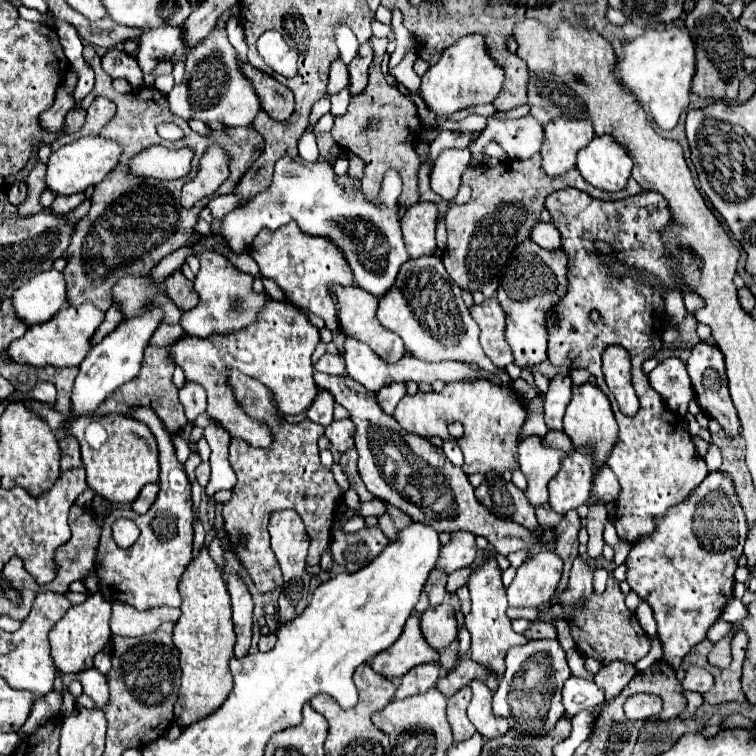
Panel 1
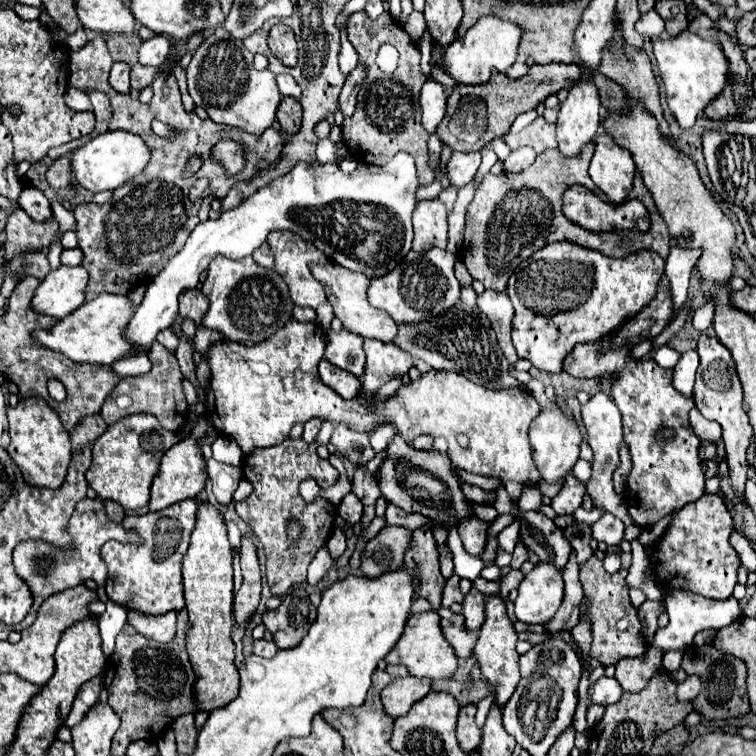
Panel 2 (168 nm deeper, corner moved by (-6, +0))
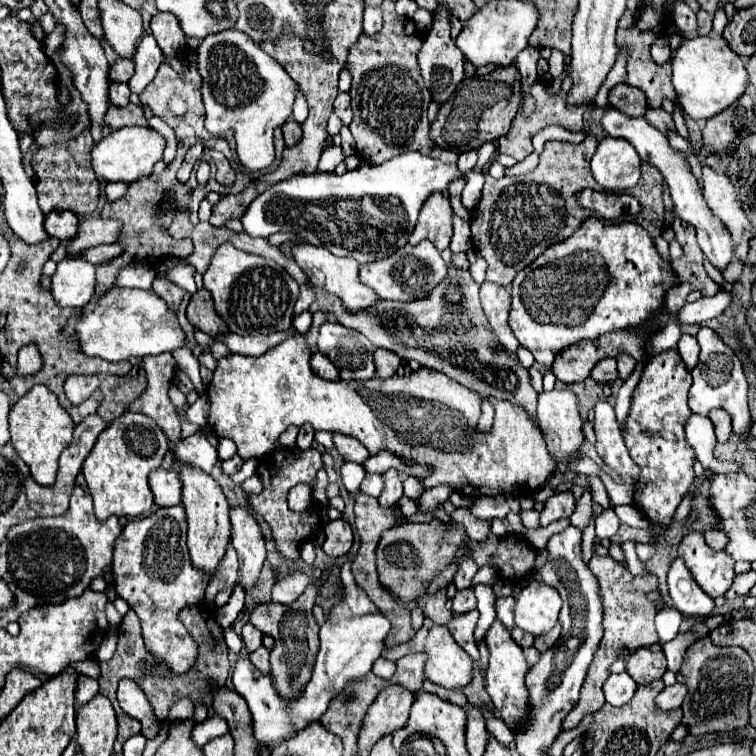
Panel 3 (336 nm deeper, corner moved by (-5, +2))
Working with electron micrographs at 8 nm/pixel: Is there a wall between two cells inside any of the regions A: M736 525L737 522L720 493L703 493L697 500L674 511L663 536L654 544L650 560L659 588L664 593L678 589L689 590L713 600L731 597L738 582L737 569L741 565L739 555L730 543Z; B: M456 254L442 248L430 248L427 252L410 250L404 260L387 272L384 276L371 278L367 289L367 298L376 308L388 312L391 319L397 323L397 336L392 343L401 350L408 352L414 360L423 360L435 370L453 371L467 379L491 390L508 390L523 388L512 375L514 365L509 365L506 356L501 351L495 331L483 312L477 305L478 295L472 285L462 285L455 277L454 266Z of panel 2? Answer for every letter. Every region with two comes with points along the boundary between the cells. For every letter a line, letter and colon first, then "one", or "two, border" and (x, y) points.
A: one
B: two, border (462, 285), (458, 302), (455, 305), (451, 305), (430, 318), (397, 323)

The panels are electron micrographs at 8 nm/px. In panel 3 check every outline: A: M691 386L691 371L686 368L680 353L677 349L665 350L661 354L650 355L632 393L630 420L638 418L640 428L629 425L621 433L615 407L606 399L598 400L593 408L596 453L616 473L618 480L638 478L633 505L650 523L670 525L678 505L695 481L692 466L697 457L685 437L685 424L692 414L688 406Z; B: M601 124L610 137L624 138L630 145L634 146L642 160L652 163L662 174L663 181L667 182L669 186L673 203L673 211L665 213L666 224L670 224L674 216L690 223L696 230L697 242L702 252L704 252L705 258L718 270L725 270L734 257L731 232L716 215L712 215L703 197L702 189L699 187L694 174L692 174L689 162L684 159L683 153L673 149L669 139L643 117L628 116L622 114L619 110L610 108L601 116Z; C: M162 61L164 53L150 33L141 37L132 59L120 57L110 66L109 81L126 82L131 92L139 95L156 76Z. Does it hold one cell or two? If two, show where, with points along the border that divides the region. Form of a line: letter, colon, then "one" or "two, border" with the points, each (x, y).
A: two, border (623, 433), (623, 442), (631, 459), (637, 466), (638, 478)
B: one
C: two, border (132, 59), (134, 71), (128, 82)

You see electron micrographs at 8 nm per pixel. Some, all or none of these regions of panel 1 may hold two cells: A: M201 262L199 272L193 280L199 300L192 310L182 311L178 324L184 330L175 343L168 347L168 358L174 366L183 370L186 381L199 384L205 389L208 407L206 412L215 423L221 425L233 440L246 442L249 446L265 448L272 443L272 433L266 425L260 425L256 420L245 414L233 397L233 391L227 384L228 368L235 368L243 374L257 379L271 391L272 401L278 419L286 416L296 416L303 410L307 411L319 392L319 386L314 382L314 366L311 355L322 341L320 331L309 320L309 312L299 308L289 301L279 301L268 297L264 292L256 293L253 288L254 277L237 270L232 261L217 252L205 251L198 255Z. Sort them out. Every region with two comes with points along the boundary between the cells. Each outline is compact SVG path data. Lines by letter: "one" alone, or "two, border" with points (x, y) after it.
A: two, border (268, 297), (255, 319), (245, 327), (226, 333), (214, 332), (206, 337), (184, 335)

